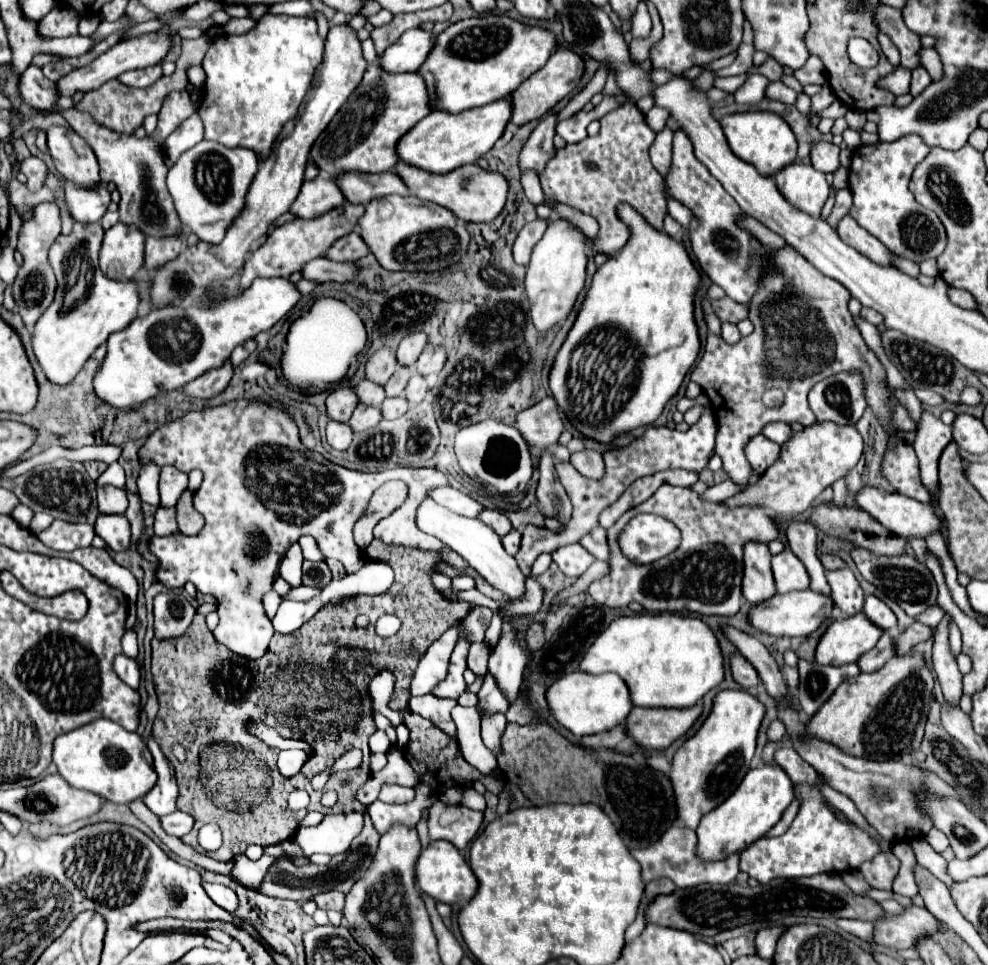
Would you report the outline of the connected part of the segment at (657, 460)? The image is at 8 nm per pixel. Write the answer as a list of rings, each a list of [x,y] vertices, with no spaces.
[[[705,410],[699,418],[697,424],[693,424],[687,432],[679,432],[679,430],[669,430],[667,426],[663,428],[649,428],[643,438],[631,442],[627,448],[617,448],[611,446],[605,450],[603,458],[605,458],[605,480],[601,480],[601,484],[593,484],[591,480],[585,480],[585,476],[581,476],[571,464],[567,462],[557,462],[557,474],[559,480],[567,492],[573,504],[573,516],[567,524],[563,524],[561,532],[549,530],[549,528],[539,528],[539,526],[527,526],[523,532],[523,540],[521,540],[521,548],[515,555],[515,560],[519,562],[519,568],[525,576],[531,574],[531,566],[535,562],[535,558],[543,552],[553,552],[553,548],[559,548],[561,544],[573,544],[577,542],[581,536],[585,536],[585,532],[593,530],[597,526],[597,516],[601,510],[605,510],[607,506],[611,506],[625,490],[627,486],[631,486],[637,478],[655,474],[657,470],[703,470],[705,464],[709,462],[709,458],[713,456],[713,436],[717,432],[717,424],[715,418],[711,414],[711,410]]]

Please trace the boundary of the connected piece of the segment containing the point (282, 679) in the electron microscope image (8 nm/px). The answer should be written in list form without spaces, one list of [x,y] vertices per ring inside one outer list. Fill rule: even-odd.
[[[373,540],[365,550],[365,560],[373,562],[385,562],[395,572],[395,582],[389,586],[387,592],[377,596],[353,596],[339,604],[327,604],[321,608],[321,612],[315,614],[313,620],[309,620],[303,628],[299,628],[293,634],[277,634],[271,638],[269,650],[259,660],[241,658],[233,652],[229,652],[225,646],[217,644],[213,640],[213,634],[209,632],[205,624],[205,616],[195,614],[193,624],[189,626],[187,634],[177,640],[157,640],[153,638],[153,682],[155,692],[159,698],[159,714],[155,718],[157,724],[153,724],[153,738],[161,746],[161,752],[175,768],[175,778],[179,784],[179,800],[177,808],[191,814],[195,818],[193,830],[183,836],[183,842],[195,848],[197,852],[201,846],[197,844],[197,832],[203,824],[213,822],[223,832],[223,844],[215,852],[203,852],[205,856],[213,860],[227,862],[229,856],[245,852],[247,846],[259,844],[259,846],[271,846],[279,844],[287,838],[291,838],[297,830],[297,822],[309,812],[319,810],[321,814],[343,814],[343,812],[363,812],[365,806],[359,804],[353,796],[355,790],[365,784],[369,778],[369,736],[377,730],[373,720],[373,702],[369,696],[369,680],[381,670],[391,670],[395,674],[395,690],[409,690],[413,672],[419,664],[419,658],[425,654],[427,646],[437,640],[445,630],[449,630],[455,622],[461,622],[469,610],[469,602],[449,602],[443,598],[443,594],[433,586],[431,574],[437,570],[437,564],[441,562],[441,556],[437,552],[425,552],[419,548],[409,546],[393,546],[385,544],[381,540]],[[359,614],[369,616],[367,628],[357,628],[355,618]],[[383,614],[395,614],[401,618],[401,630],[393,634],[391,638],[381,638],[375,634],[375,622]],[[249,720],[261,720],[269,726],[273,726],[283,738],[303,740],[313,748],[313,754],[307,758],[303,768],[297,776],[285,778],[277,770],[277,754],[279,750],[273,750],[259,742],[257,738],[249,736],[245,724]],[[175,742],[181,742],[187,748],[187,762],[179,764],[171,752],[171,746]],[[351,746],[363,750],[363,762],[359,768],[349,772],[333,772],[325,784],[325,790],[335,790],[339,794],[339,800],[333,808],[323,808],[319,800],[311,800],[311,808],[301,812],[291,812],[287,808],[287,796],[295,788],[303,788],[309,794],[311,790],[311,778],[319,772],[331,770],[333,762],[343,756]]]

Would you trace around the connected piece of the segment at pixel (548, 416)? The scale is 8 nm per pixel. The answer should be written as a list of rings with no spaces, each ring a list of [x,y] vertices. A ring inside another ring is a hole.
[[[551,396],[543,398],[535,406],[519,412],[515,416],[513,426],[523,434],[525,442],[529,444],[529,450],[545,450],[553,444],[557,444],[561,432],[563,432],[563,420],[557,412],[557,404]]]

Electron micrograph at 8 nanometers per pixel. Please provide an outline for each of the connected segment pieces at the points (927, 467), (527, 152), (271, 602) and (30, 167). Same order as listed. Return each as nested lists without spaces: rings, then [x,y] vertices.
[[[923,412],[923,420],[913,444],[919,458],[921,484],[931,494],[931,506],[937,510],[937,462],[943,448],[951,442],[951,426],[945,426],[937,416]]]
[[[547,114],[541,118],[537,128],[531,132],[529,140],[525,142],[521,154],[519,154],[519,170],[535,170],[543,172],[545,164],[553,158],[555,146],[553,146],[553,136],[555,136],[555,114]]]
[[[269,590],[267,594],[263,594],[263,608],[265,608],[265,614],[269,616],[269,618],[273,618],[275,616],[275,612],[277,612],[277,608],[279,608],[279,604],[281,604],[281,598],[279,598],[279,594],[275,592],[275,590]]]
[[[29,156],[27,160],[23,160],[19,170],[27,176],[29,190],[39,190],[45,184],[47,174],[49,174],[49,168],[45,166],[45,162],[41,158],[35,158],[35,156]]]

